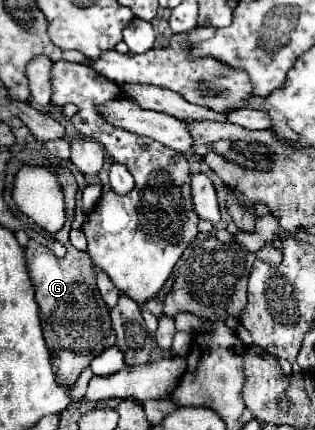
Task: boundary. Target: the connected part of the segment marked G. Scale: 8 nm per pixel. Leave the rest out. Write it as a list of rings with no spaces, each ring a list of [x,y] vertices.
[[[65,170],[60,183],[65,197],[67,211],[67,223],[54,234],[54,238],[67,248],[67,257],[57,259],[47,247],[43,245],[27,245],[25,257],[29,275],[35,287],[35,299],[39,303],[39,313],[43,317],[43,335],[49,351],[53,357],[53,369],[57,375],[57,381],[61,385],[71,387],[73,381],[77,381],[79,373],[91,363],[95,355],[105,351],[107,347],[115,345],[115,333],[111,329],[109,309],[105,301],[99,295],[99,289],[95,285],[95,271],[93,263],[87,251],[79,251],[70,244],[69,232],[75,208],[75,195],[77,183],[74,176]]]

